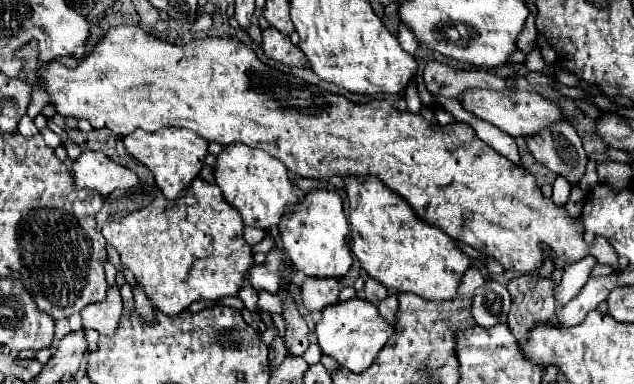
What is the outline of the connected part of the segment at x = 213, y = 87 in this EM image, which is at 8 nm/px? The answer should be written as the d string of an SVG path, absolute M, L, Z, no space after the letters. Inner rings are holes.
M122 24L110 28L76 68L66 68L54 60L38 64L36 42L28 42L28 46L16 56L24 62L24 72L36 76L40 90L48 94L48 104L54 106L58 114L76 120L90 120L94 128L106 126L114 134L128 136L136 128L156 132L164 126L178 126L200 134L206 142L218 142L222 146L244 142L252 148L260 148L284 162L292 174L306 178L326 180L330 176L350 174L378 176L390 190L400 194L412 206L412 210L416 210L418 218L424 218L424 222L444 230L450 238L496 258L504 270L510 272L530 274L538 270L544 258L540 242L554 250L556 266L578 262L588 254L598 258L600 264L618 266L618 256L608 240L596 238L594 244L586 244L582 240L582 224L570 218L568 212L556 206L552 200L542 198L534 176L482 142L472 126L464 122L432 126L420 114L390 108L386 100L356 104L342 94L320 94L318 86L260 62L254 50L242 44L238 38L190 40L184 58L182 46L168 44L140 30L138 26ZM464 218L470 220L470 228L462 228Z

